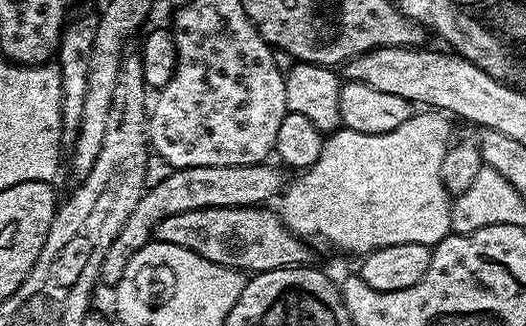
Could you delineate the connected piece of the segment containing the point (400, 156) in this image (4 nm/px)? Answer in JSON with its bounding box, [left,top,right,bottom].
[280,111,452,255]

